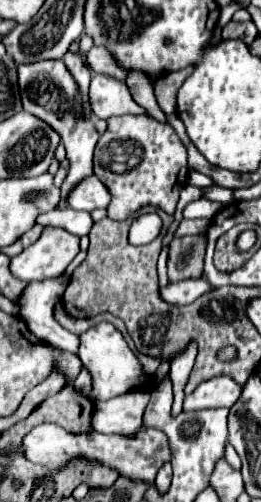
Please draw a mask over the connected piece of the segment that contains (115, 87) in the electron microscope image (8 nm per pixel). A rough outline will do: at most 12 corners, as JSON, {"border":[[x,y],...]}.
{"border":[[91,79],[89,103],[99,119],[145,113],[125,85]]}

